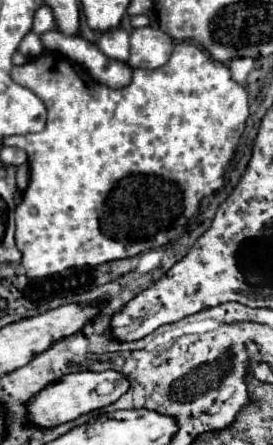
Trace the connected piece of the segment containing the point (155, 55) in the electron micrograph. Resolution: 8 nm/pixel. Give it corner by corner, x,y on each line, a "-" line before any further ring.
156,27
134,29
130,35
130,67
156,69
162,67
174,49
174,41

